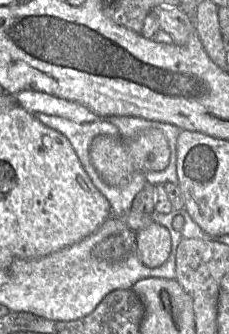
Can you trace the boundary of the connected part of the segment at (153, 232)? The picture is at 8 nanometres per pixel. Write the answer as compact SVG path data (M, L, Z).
M153 222L136 233L138 255L144 265L157 268L169 258L172 248L170 232L166 227Z

